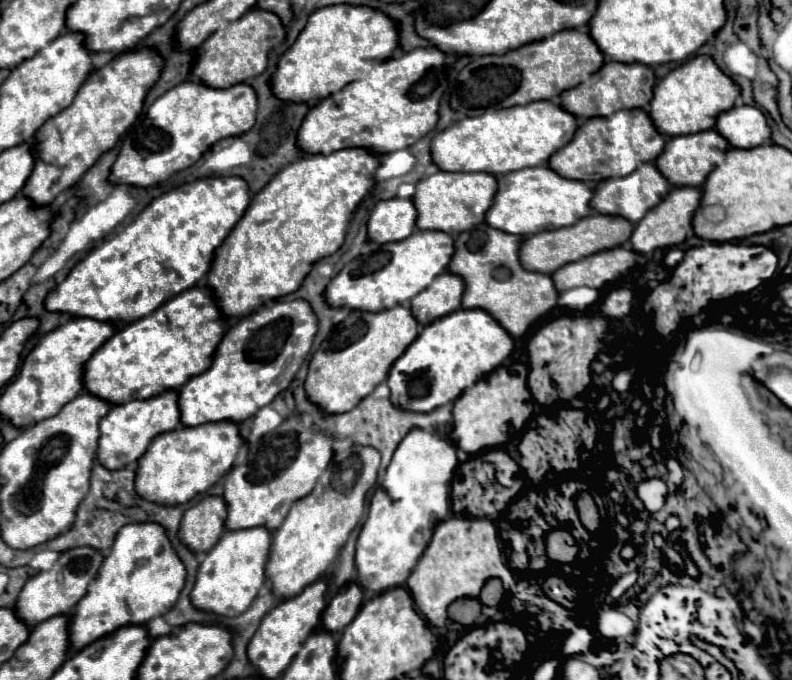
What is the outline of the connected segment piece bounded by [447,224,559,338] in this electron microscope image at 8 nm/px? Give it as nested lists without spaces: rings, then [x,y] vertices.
[[[479,224],[455,238],[455,252],[447,266],[451,274],[461,276],[465,282],[461,306],[487,310],[487,314],[491,314],[515,338],[523,336],[533,322],[555,308],[559,296],[551,276],[529,272],[521,266],[517,256],[521,240],[523,238],[515,238],[513,234],[503,234],[501,230],[491,230],[491,226]]]

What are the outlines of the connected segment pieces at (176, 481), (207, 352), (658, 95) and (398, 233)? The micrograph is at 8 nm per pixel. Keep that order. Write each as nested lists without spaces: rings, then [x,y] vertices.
[[[209,422],[197,428],[177,428],[167,434],[159,434],[149,444],[147,452],[139,458],[135,470],[135,492],[161,506],[185,504],[197,494],[209,490],[231,466],[243,446],[239,428],[233,422]]]
[[[195,286],[177,294],[163,306],[159,306],[149,316],[143,316],[131,324],[121,326],[101,348],[93,352],[93,356],[83,366],[83,386],[89,394],[105,400],[107,404],[127,404],[133,398],[153,398],[165,390],[179,390],[189,378],[201,374],[211,364],[215,346],[223,336],[223,318],[213,302],[213,294],[207,286]]]
[[[695,56],[685,64],[673,68],[653,88],[653,100],[649,104],[649,118],[657,132],[663,136],[683,136],[709,130],[715,126],[715,114],[729,110],[739,96],[737,84],[727,78],[709,56]]]
[[[407,198],[379,200],[367,220],[367,238],[375,244],[399,242],[415,230],[417,210]]]

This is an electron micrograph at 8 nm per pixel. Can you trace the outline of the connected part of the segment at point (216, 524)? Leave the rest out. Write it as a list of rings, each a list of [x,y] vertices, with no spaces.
[[[207,496],[183,514],[179,524],[179,542],[185,544],[193,554],[211,550],[225,530],[227,504],[223,498]]]

